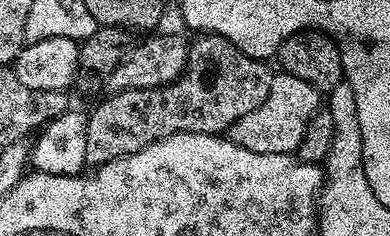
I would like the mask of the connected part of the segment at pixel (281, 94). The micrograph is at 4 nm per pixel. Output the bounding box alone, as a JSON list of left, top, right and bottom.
[228,71,320,154]

